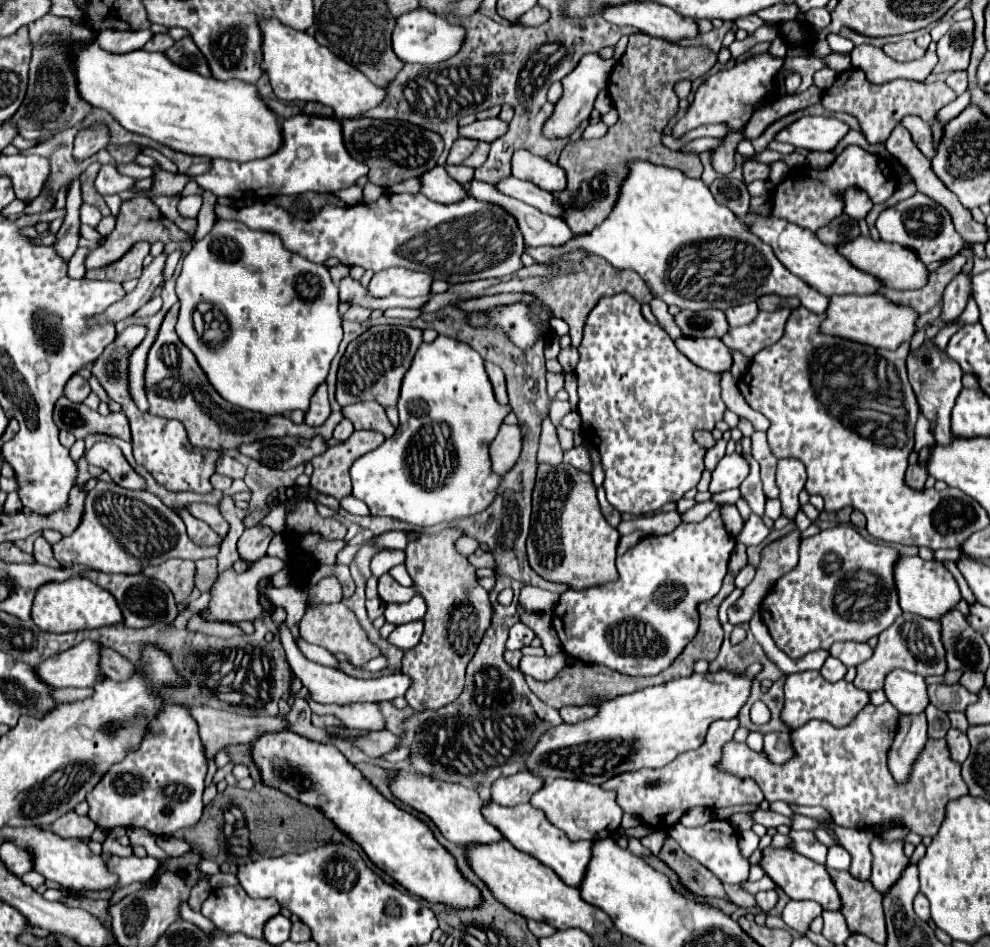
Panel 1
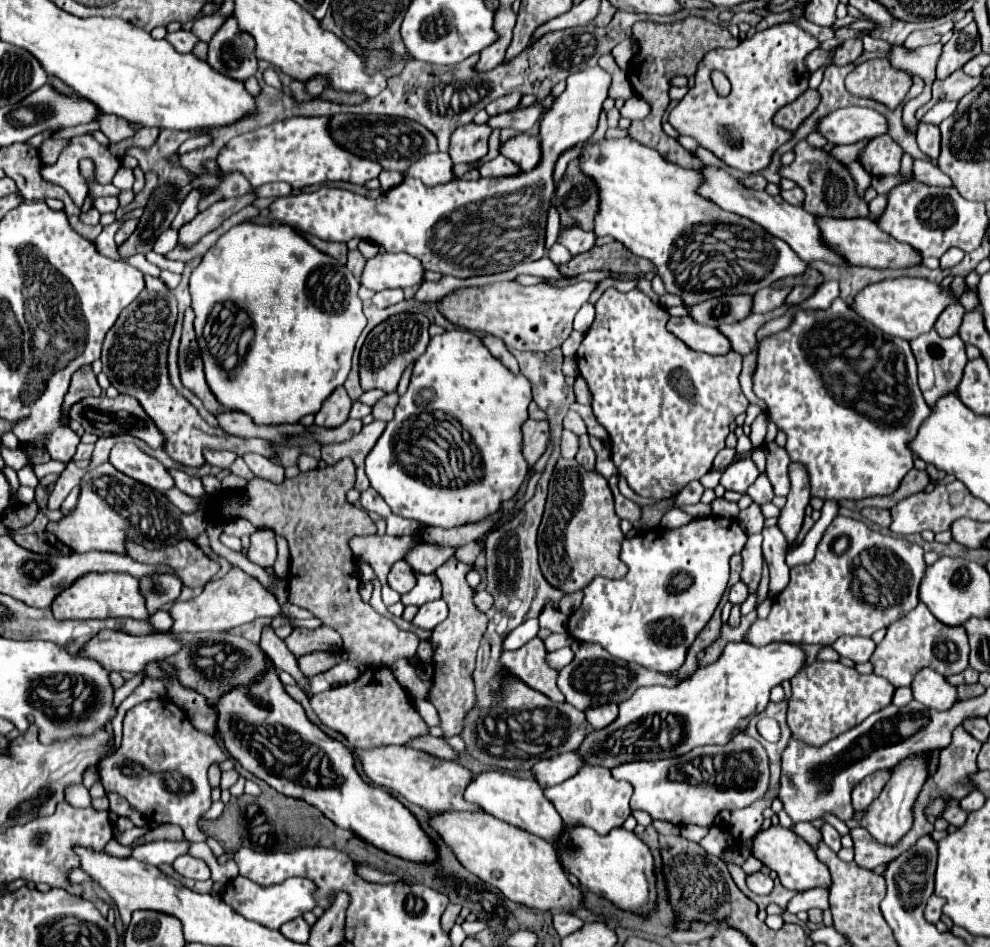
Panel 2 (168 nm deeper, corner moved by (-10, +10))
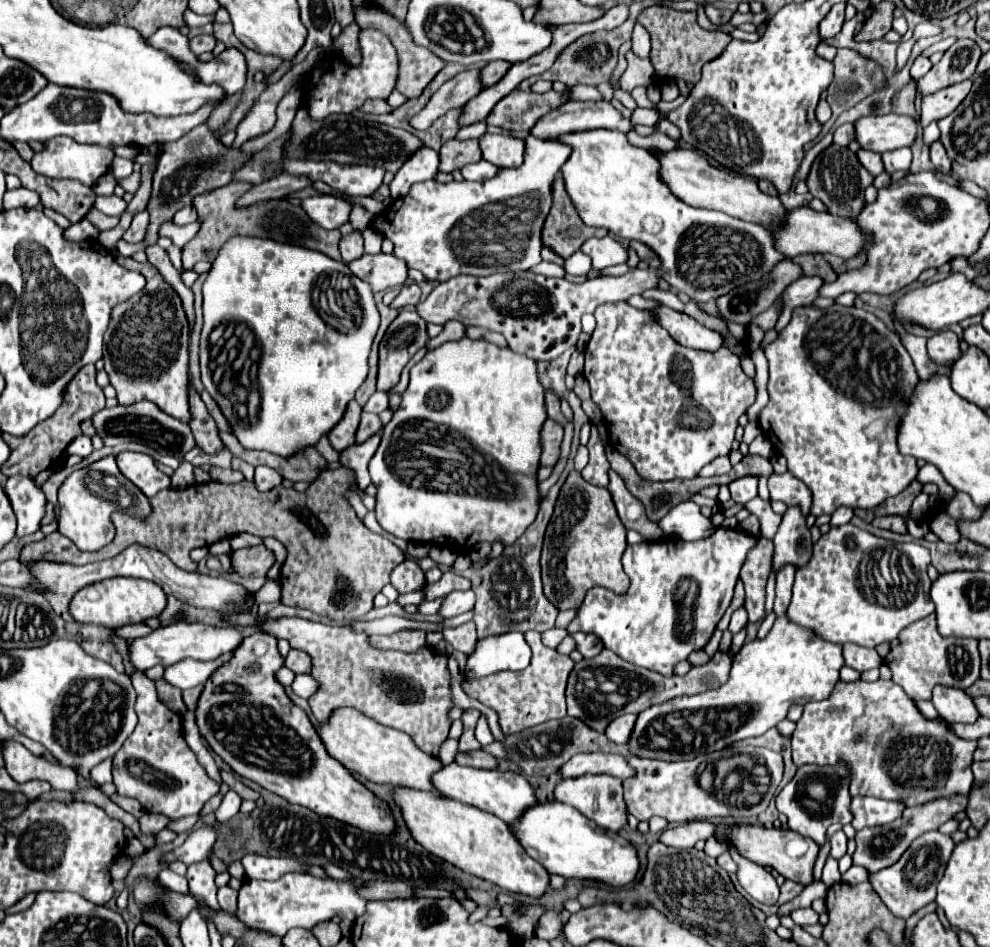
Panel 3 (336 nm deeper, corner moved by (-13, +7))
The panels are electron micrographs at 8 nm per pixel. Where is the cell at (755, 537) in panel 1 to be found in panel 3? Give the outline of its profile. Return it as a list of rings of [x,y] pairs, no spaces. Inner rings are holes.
[[[783,565],[777,571],[777,587],[775,587],[775,613],[777,621],[769,635],[765,639],[755,639],[751,643],[745,643],[737,655],[733,657],[733,669],[729,675],[729,681],[721,685],[719,689],[703,691],[697,695],[681,695],[675,699],[669,699],[665,703],[657,703],[647,707],[643,713],[639,713],[635,727],[629,737],[629,755],[645,757],[645,759],[663,759],[663,761],[687,761],[697,757],[701,751],[717,751],[723,747],[729,747],[737,741],[759,737],[767,729],[775,727],[789,711],[791,703],[805,705],[809,701],[821,701],[827,697],[839,679],[839,669],[843,667],[843,655],[841,645],[831,645],[829,641],[821,641],[815,637],[809,629],[803,629],[799,625],[791,625],[785,619],[785,609],[791,601],[791,587],[793,587],[793,565]]]

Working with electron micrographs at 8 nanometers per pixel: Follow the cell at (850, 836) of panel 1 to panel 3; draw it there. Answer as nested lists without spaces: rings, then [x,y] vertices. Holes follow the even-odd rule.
[[[949,795],[949,797],[937,797],[933,801],[927,801],[923,805],[915,805],[915,807],[907,807],[903,811],[903,815],[899,819],[895,819],[891,825],[883,825],[883,827],[865,828],[857,831],[855,835],[856,850],[853,853],[853,863],[865,867],[867,871],[875,873],[879,869],[885,869],[889,865],[893,865],[911,845],[911,841],[919,835],[923,835],[925,831],[931,829],[939,829],[945,821],[949,821],[957,811],[963,811],[969,803],[969,795]]]

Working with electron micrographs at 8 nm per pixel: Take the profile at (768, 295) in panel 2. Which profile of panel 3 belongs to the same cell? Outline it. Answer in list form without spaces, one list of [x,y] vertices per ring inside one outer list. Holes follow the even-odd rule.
[[[801,277],[783,291],[781,301],[783,301],[783,309],[787,311],[787,321],[789,321],[789,315],[792,317],[795,307],[809,305],[817,297],[819,285],[823,285],[823,279],[819,277]]]

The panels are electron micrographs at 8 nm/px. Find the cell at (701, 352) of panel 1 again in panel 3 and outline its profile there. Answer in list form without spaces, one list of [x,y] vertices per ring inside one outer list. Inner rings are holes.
[[[659,307],[653,309],[659,325],[663,329],[667,329],[667,333],[683,347],[691,347],[691,349],[699,349],[699,351],[717,351],[723,347],[723,337],[707,327],[703,327],[701,323],[697,323],[693,317],[669,309],[669,307]]]

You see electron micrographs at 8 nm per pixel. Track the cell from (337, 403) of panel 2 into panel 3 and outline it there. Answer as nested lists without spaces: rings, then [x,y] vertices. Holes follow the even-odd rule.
[[[349,401],[347,409],[345,409],[345,415],[341,417],[341,421],[327,433],[329,443],[333,445],[333,449],[343,451],[349,445],[353,445],[353,435],[355,435],[355,429],[359,425],[359,417],[361,417],[359,403],[357,401]]]

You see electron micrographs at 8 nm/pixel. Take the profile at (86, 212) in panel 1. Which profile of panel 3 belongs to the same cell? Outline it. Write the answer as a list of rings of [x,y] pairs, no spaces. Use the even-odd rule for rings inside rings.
[[[97,197],[95,199],[95,209],[99,209],[105,215],[121,215],[125,211],[127,203],[121,197]]]

